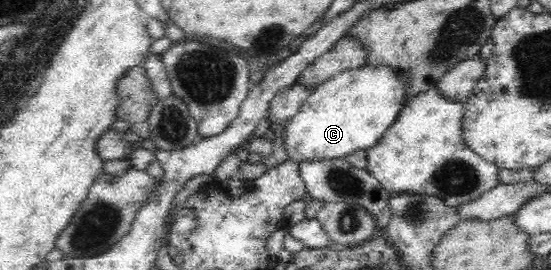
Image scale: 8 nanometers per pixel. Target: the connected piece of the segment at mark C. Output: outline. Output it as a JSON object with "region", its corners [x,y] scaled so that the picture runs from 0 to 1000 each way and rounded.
{"region":[[[657,241],[652,252],[615,267],[597,296],[570,322],[568,341],[550,374],[543,415],[515,452],[514,519],[517,556],[523,563],[523,585],[532,604],[590,596],[608,585],[624,585],[624,578],[630,578],[641,559],[666,556],[668,548],[681,541],[681,533],[688,526],[688,515],[699,496],[699,485],[719,452],[719,430],[724,426],[724,415],[733,400],[733,385],[739,370],[739,300],[731,296],[731,285],[728,285],[710,241]]]}

